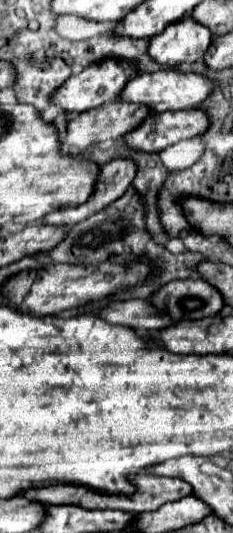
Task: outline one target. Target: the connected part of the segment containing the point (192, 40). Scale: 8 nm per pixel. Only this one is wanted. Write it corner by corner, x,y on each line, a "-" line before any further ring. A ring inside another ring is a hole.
183,19
183,21
171,23
169,27
165,27
163,33
151,37
147,55
163,67
179,67
181,63
195,63
203,59
209,47
209,41
211,41
211,33
207,31
207,27
199,27
199,23
195,23
193,19

